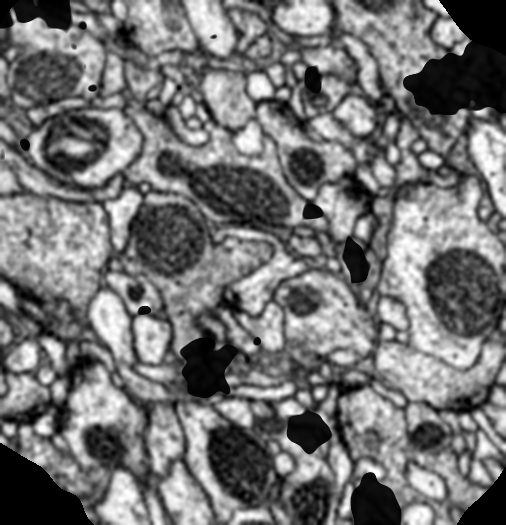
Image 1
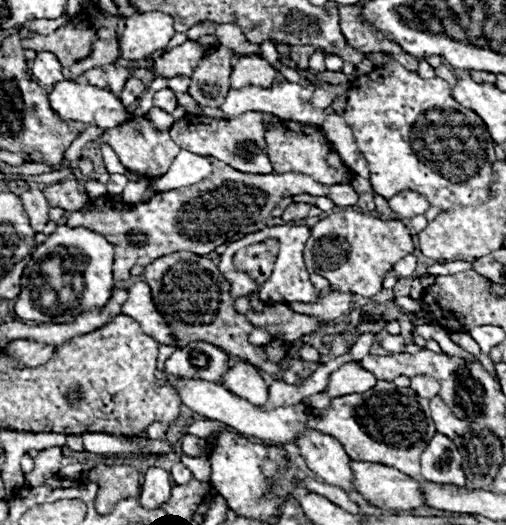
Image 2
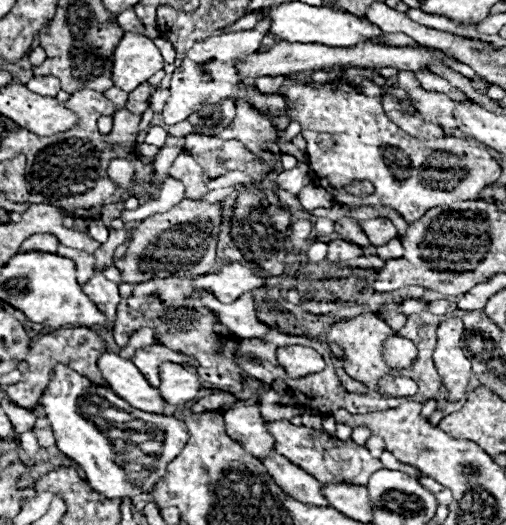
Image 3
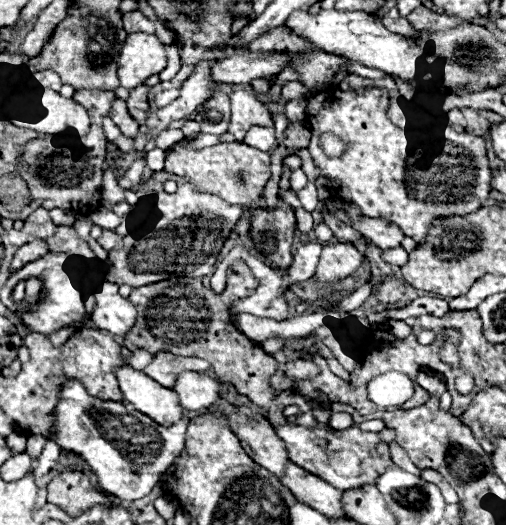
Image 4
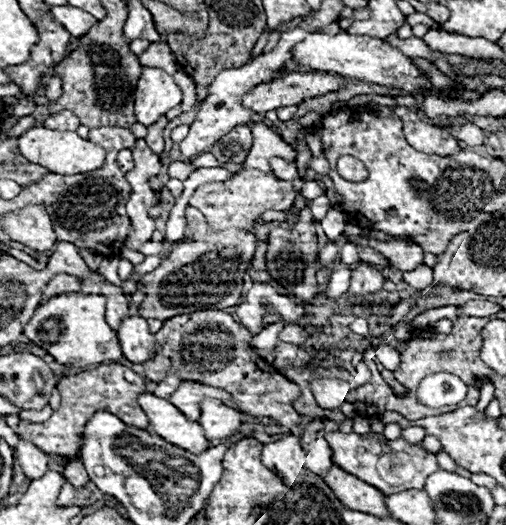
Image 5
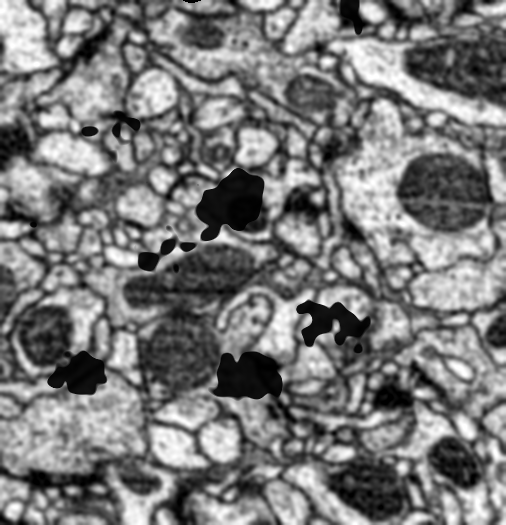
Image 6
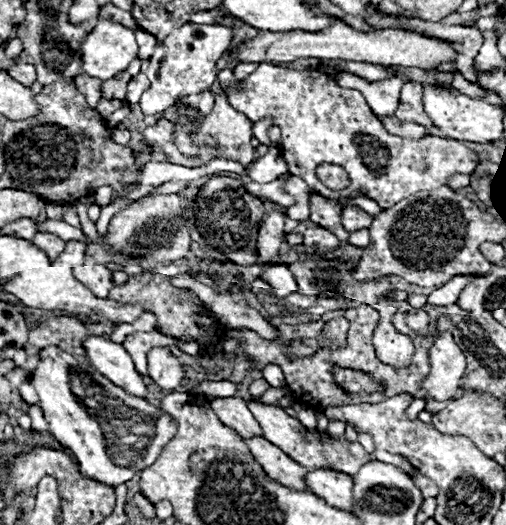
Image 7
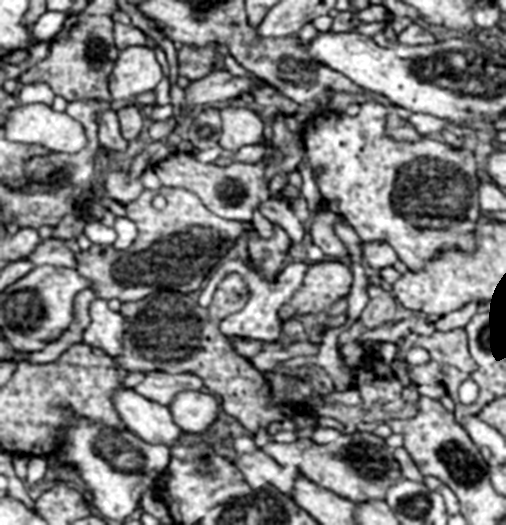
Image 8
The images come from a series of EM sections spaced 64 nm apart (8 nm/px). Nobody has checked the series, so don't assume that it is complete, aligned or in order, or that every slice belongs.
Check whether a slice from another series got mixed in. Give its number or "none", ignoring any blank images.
none

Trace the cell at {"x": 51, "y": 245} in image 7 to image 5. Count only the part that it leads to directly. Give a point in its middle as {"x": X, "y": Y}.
{"x": 117, "y": 304}

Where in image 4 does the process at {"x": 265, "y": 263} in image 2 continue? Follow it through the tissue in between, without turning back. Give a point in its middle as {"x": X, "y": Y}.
{"x": 175, "y": 315}

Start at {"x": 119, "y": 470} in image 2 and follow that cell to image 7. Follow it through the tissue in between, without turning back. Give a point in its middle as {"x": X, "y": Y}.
{"x": 85, "y": 503}

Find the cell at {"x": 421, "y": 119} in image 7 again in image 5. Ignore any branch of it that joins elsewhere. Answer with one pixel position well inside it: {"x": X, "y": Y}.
{"x": 472, "y": 136}

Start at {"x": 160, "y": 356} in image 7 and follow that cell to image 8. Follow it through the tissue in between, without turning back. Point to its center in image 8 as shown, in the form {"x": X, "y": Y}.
{"x": 196, "y": 413}

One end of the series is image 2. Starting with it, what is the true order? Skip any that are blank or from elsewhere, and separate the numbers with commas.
2, 1, 6, 8, 4, 5, 3, 7

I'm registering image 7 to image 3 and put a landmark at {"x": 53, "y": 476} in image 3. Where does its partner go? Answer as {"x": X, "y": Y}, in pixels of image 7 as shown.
{"x": 45, "y": 463}

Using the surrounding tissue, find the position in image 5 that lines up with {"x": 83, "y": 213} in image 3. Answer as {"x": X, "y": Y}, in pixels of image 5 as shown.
{"x": 107, "y": 250}

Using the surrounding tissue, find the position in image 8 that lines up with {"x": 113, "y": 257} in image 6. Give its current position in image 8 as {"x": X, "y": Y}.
{"x": 97, "y": 234}

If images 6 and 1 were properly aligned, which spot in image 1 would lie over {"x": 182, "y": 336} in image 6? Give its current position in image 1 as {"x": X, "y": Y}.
{"x": 180, "y": 225}

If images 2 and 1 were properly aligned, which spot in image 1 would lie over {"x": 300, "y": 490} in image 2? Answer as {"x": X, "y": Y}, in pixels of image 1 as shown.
{"x": 126, "y": 461}

